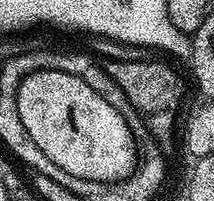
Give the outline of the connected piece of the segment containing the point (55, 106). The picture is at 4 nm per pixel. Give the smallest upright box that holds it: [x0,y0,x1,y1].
[18,69,138,185]

